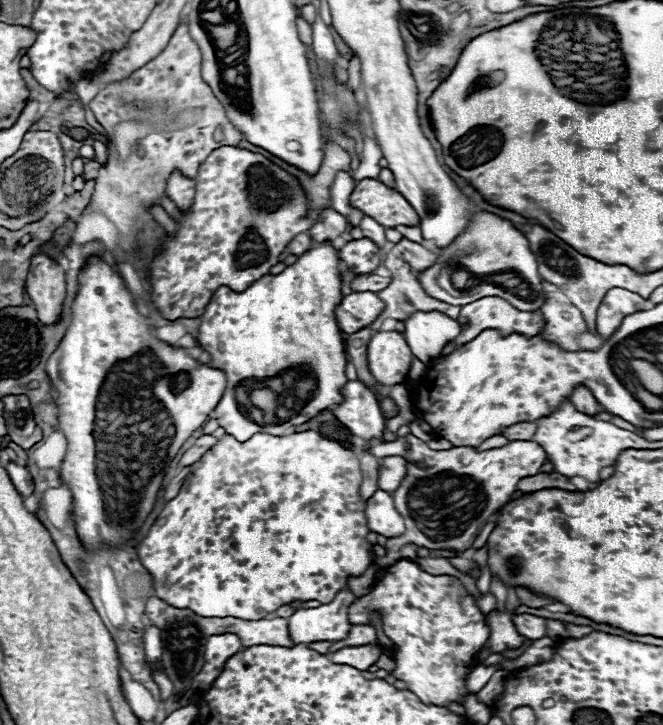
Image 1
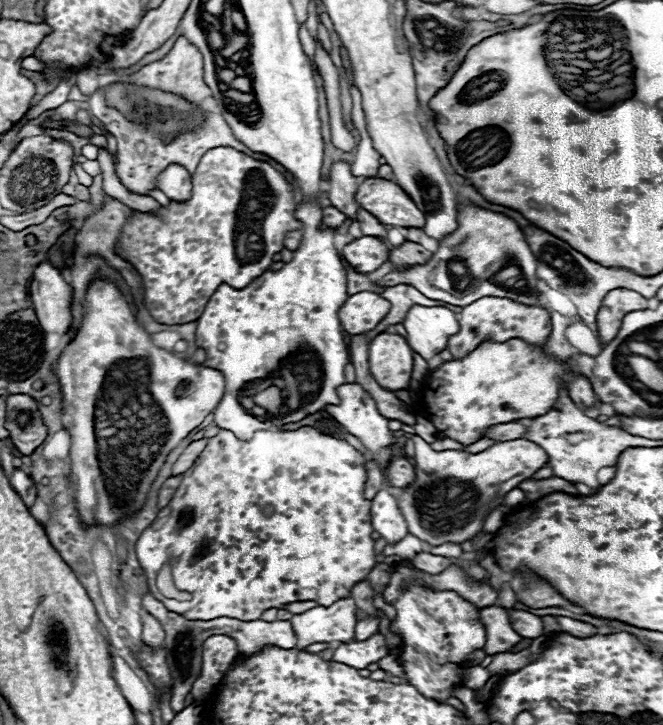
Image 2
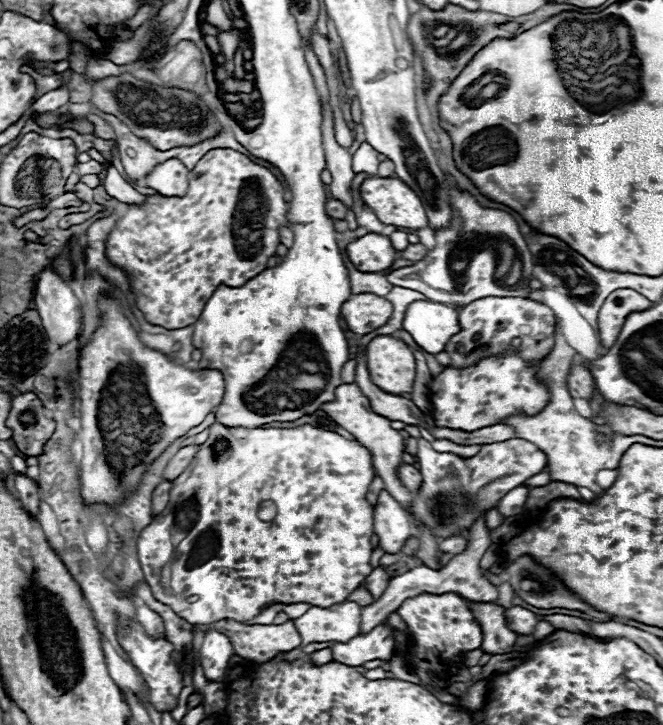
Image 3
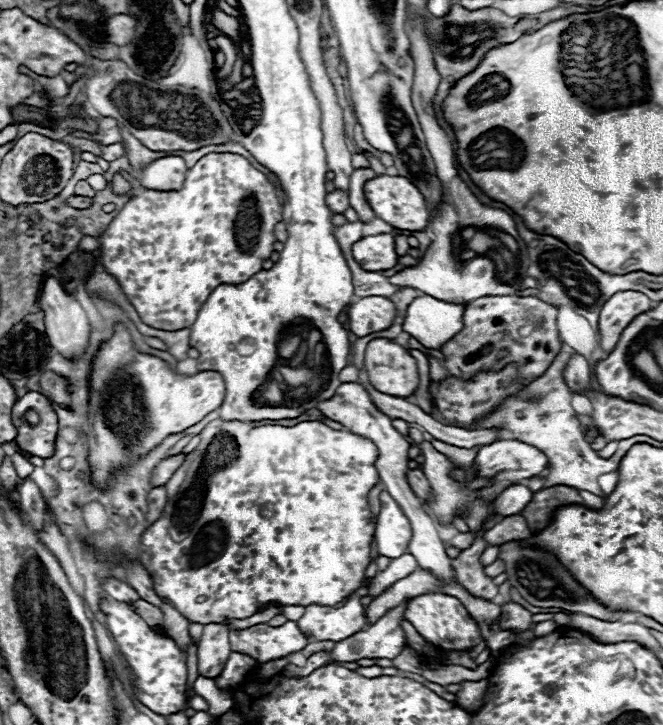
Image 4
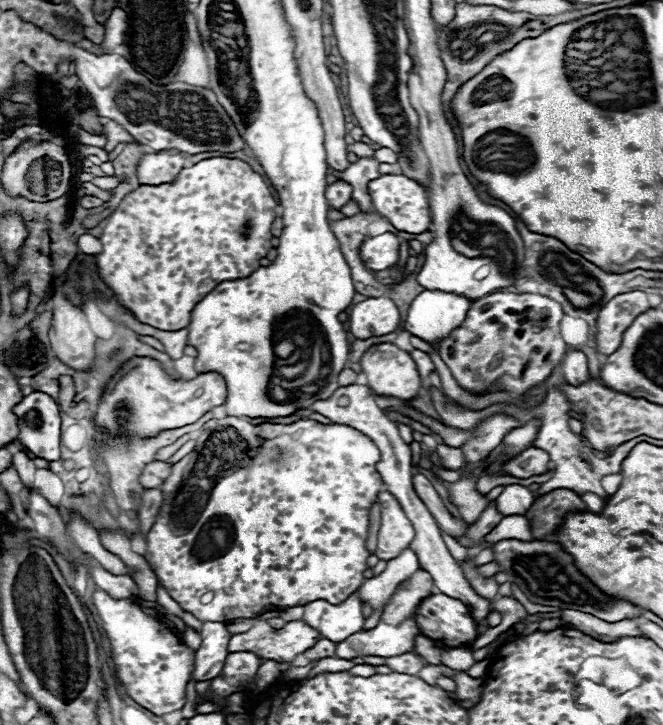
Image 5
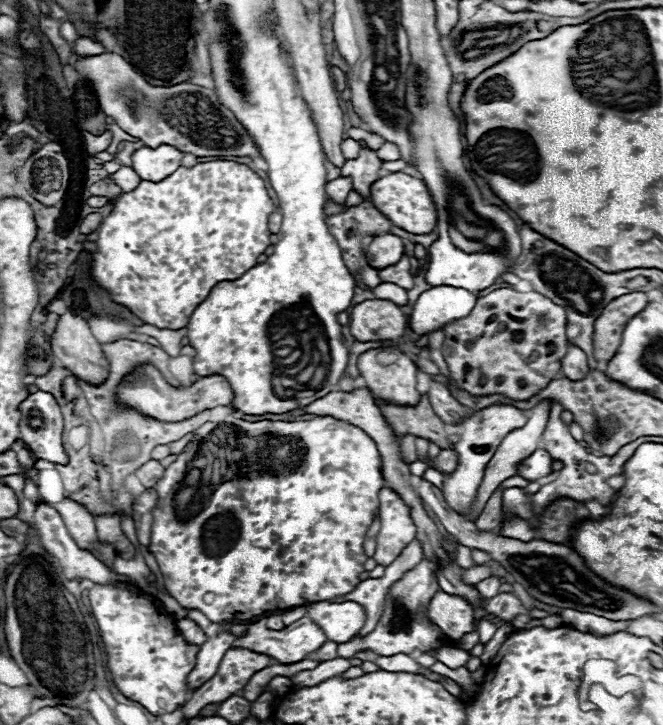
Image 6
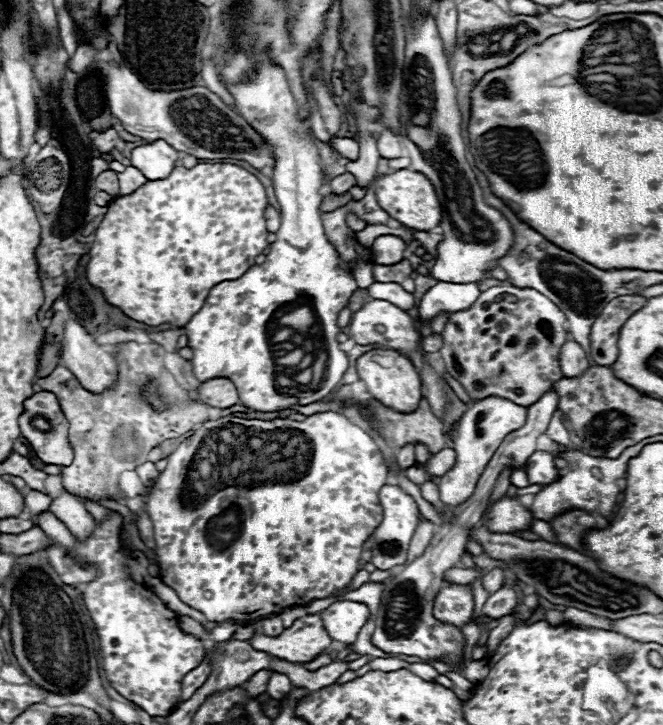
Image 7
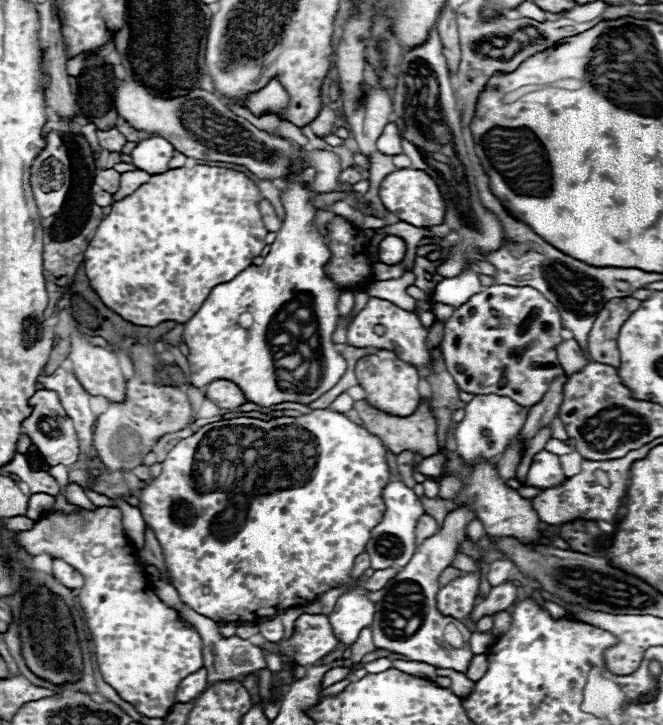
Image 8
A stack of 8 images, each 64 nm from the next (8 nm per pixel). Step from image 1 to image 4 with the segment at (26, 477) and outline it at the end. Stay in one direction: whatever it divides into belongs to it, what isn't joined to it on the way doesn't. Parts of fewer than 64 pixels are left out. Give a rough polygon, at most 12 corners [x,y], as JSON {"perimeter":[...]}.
{"perimeter":[[32,480],[18,484],[22,514],[42,532],[46,500]]}

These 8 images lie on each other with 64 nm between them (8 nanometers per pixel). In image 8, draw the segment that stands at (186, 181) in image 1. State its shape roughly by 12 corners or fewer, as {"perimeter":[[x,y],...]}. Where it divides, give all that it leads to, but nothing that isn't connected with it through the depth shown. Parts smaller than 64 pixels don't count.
{"perimeter":[[162,136],[140,140],[132,164],[148,174],[162,174],[174,146]]}

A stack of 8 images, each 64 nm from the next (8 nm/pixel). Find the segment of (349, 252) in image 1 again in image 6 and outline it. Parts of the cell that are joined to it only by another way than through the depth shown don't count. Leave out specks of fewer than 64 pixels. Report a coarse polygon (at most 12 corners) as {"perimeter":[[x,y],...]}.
{"perimeter":[[380,234],[366,246],[366,262],[386,268],[404,256],[404,240]]}

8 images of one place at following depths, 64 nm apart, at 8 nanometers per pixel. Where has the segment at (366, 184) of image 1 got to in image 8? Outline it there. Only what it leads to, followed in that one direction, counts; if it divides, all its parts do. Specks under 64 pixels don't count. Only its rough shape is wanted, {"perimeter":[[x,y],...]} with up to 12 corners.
{"perimeter":[[422,170],[388,174],[380,198],[418,228],[444,222],[444,198]]}

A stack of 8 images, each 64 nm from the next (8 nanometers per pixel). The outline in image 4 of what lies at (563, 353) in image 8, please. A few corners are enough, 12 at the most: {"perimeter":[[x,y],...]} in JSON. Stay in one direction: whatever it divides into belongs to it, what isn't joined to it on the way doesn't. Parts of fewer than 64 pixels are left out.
{"perimeter":[[572,354],[564,380],[574,392],[590,386],[590,366],[582,354]]}

